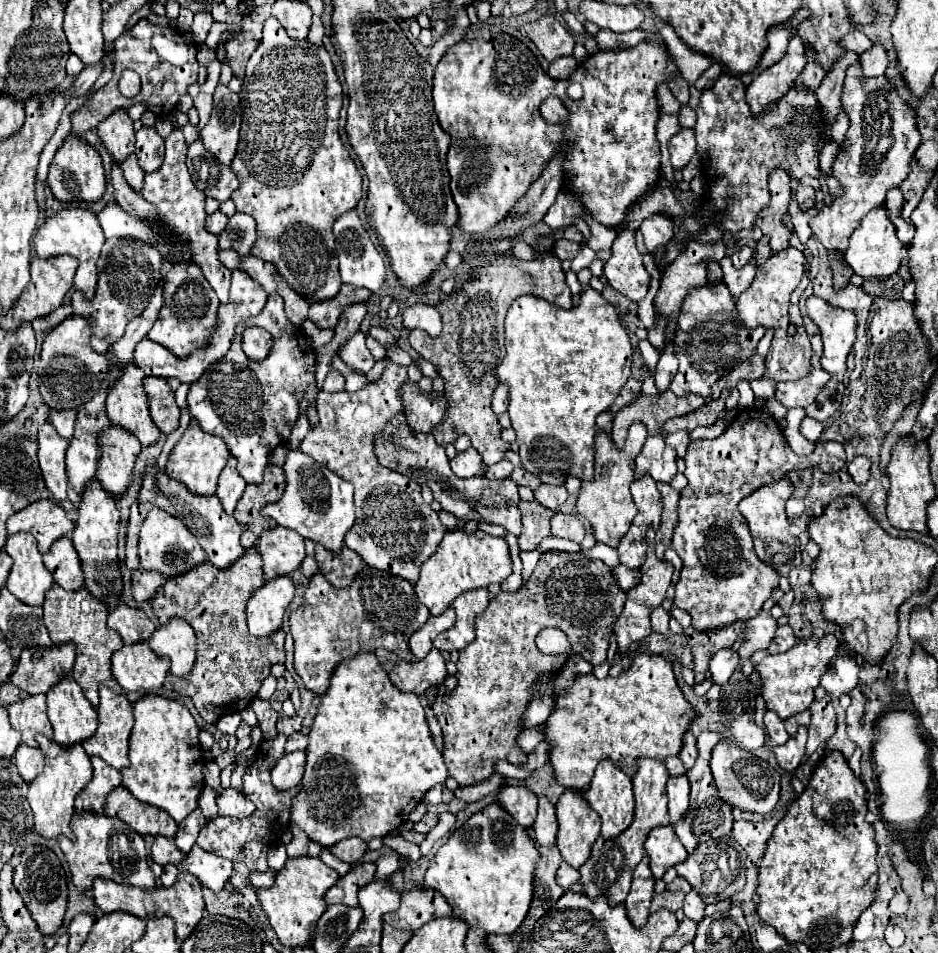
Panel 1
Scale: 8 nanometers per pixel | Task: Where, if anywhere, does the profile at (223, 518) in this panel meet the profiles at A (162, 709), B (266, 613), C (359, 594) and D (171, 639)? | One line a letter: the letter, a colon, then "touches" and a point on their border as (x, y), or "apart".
A: apart
B: apart
C: apart
D: apart

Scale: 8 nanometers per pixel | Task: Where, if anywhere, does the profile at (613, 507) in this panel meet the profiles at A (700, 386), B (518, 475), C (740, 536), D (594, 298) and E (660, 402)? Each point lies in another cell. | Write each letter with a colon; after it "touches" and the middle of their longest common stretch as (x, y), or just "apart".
A: apart
B: apart
C: apart
D: touches (593, 461)
E: touches (627, 433)

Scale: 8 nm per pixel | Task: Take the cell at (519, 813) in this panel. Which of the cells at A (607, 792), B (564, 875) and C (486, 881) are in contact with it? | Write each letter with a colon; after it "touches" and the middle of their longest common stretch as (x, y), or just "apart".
A: apart
B: apart
C: touches (510, 814)

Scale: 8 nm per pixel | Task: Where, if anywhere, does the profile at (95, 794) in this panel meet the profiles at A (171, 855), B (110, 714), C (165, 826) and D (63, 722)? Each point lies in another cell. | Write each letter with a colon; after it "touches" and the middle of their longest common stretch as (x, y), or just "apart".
A: apart
B: touches (106, 762)
C: touches (108, 795)
D: apart

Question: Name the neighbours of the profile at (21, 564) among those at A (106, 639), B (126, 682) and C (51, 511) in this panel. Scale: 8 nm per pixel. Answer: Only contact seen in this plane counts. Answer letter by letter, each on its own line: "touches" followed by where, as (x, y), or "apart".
A: touches (45, 593)
B: apart
C: touches (33, 538)

